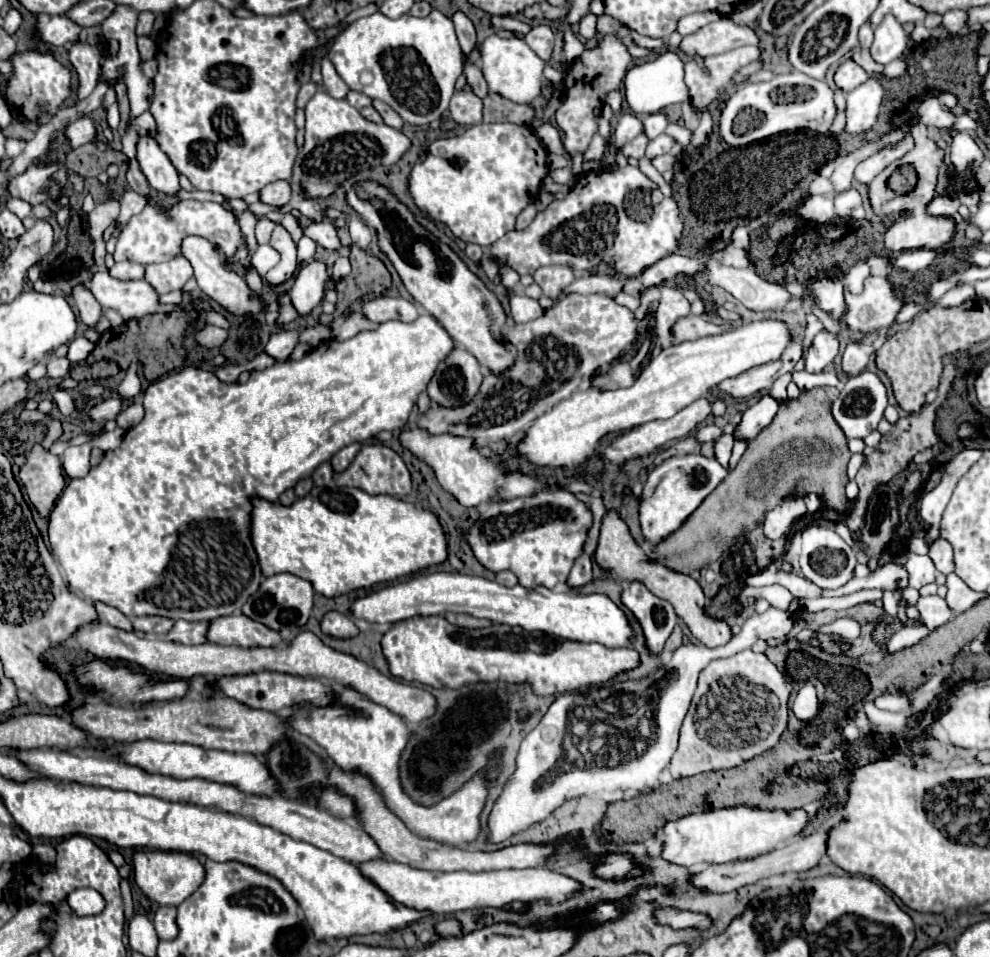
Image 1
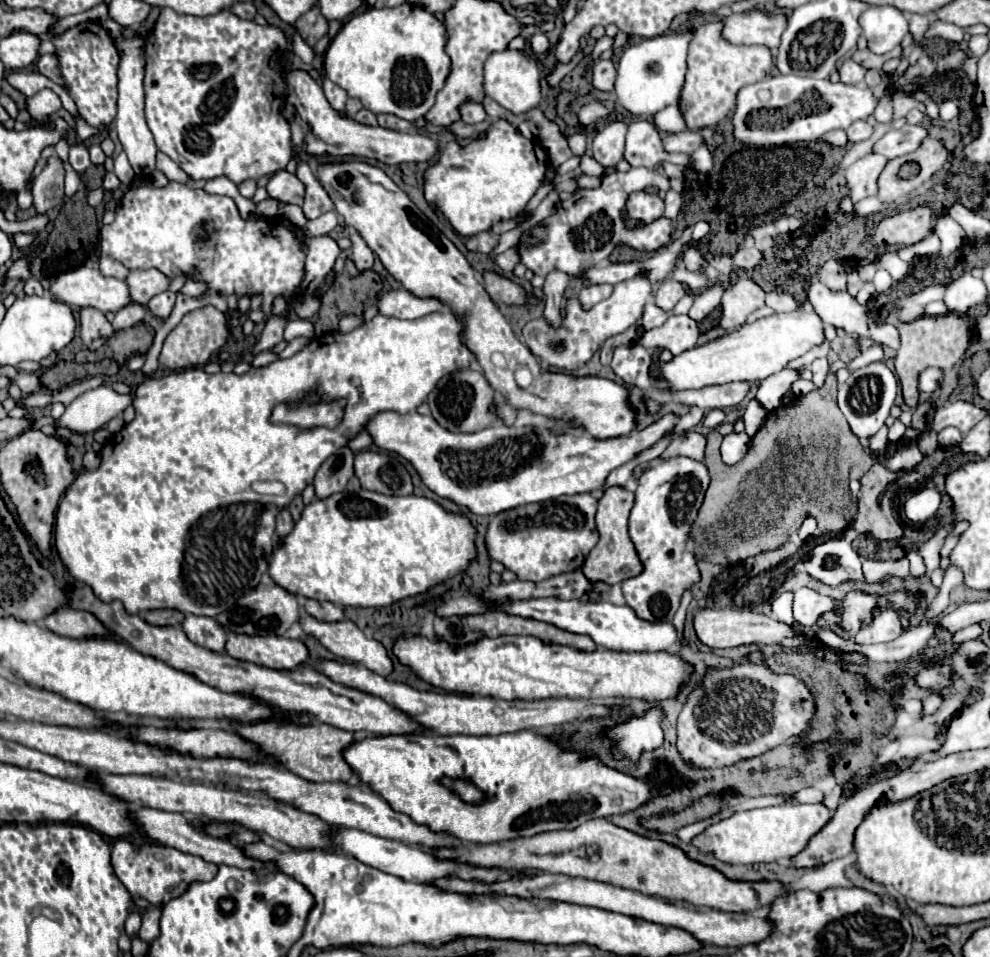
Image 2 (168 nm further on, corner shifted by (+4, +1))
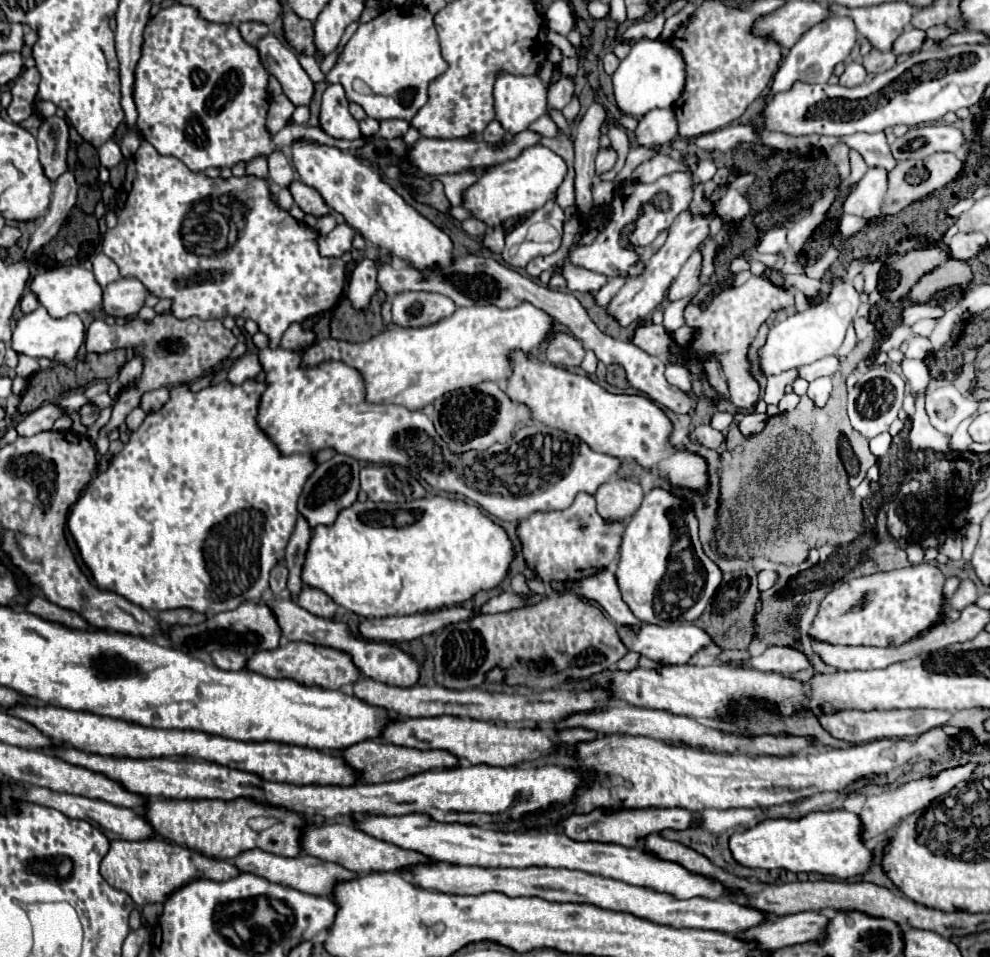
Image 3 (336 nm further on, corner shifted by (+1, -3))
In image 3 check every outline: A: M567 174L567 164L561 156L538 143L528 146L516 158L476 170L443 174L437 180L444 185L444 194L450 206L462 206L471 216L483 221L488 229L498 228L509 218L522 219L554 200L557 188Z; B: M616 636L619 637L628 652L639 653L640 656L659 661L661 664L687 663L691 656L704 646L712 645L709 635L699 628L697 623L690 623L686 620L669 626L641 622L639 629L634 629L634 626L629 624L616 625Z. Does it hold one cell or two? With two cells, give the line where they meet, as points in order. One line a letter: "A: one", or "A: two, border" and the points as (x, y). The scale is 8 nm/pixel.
A: two, border (477, 171), (476, 179), (461, 193), (462, 205)
B: one

